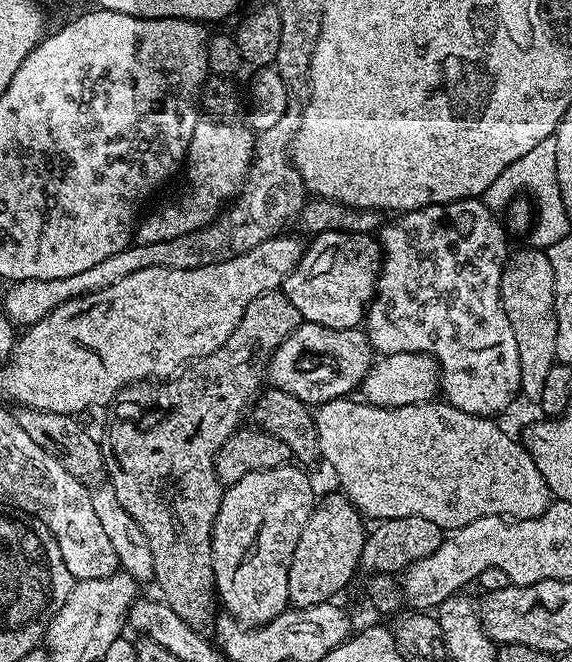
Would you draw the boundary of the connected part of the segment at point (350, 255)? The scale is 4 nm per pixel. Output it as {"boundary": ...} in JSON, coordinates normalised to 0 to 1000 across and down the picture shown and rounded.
{"boundary":[[[556,353],[537,364],[531,388],[497,423],[493,440],[514,456],[526,485],[584,498],[626,495],[635,491],[643,462],[657,449],[666,391],[664,364],[656,355]]]}

